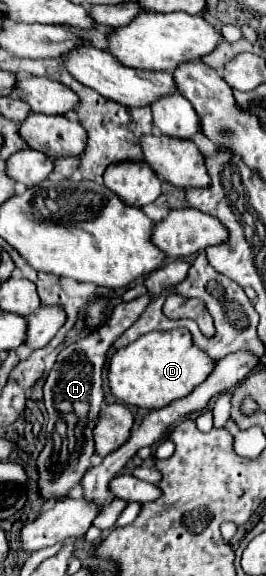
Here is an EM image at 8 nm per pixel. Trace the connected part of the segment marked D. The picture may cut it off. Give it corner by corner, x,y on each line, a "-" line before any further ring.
175,328
171,332
149,332
127,348
117,350
109,362
107,378
111,394
119,402
145,410
159,410
191,394
195,386
207,380
213,366
215,362
193,344
189,330

